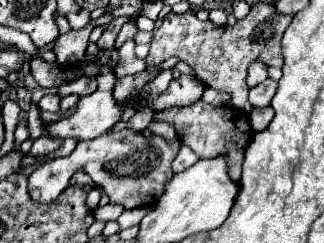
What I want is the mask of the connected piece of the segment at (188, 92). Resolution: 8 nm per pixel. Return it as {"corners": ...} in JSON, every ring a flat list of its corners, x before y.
{"corners":[[181,74,179,78,171,80,169,88,163,94,159,94,157,98,151,96,149,106,153,110,165,110,171,106,191,106,193,102,201,100,205,88,207,86,199,78,191,74]]}

